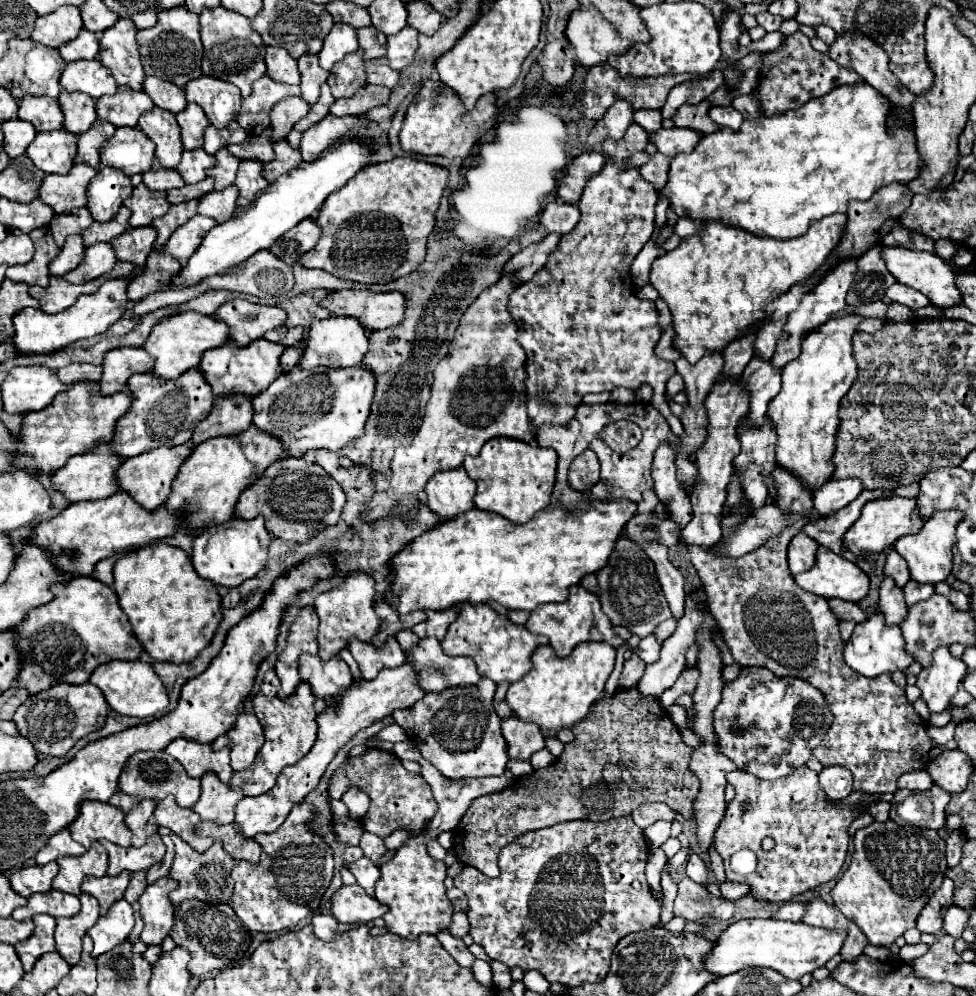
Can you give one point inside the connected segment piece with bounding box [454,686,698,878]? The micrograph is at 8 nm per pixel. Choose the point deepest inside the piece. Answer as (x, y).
(627, 751)

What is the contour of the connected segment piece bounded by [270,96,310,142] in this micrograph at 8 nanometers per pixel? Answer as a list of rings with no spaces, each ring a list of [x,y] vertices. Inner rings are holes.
[[[300,96],[288,98],[288,100],[280,100],[272,112],[270,112],[270,126],[272,126],[272,142],[284,140],[286,134],[292,130],[292,126],[304,116],[308,114],[310,106],[304,104],[304,100],[300,100]]]

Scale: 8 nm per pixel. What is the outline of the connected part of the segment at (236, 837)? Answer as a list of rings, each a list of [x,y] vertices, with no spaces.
[[[210,824],[210,836],[222,840],[224,850],[232,854],[236,860],[248,860],[252,864],[260,860],[260,854],[262,854],[260,844],[256,844],[252,838],[246,838],[242,832],[238,832],[236,824],[222,826],[222,828]]]

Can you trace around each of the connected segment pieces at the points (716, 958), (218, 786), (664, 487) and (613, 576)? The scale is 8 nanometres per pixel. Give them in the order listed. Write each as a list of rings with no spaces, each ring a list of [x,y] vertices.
[[[740,920],[728,926],[728,930],[718,938],[716,948],[706,956],[706,968],[714,974],[732,974],[748,966],[772,968],[790,980],[800,980],[804,974],[812,974],[816,968],[824,966],[832,956],[836,956],[848,936],[848,930],[826,930],[808,926],[804,922],[778,922],[778,920]]]
[[[206,772],[200,780],[202,780],[202,794],[192,810],[198,812],[202,820],[212,820],[216,824],[234,822],[236,802],[244,794],[240,790],[220,782],[220,778],[214,772]]]
[[[662,442],[656,452],[654,452],[654,464],[652,464],[652,478],[654,478],[654,492],[666,504],[672,514],[676,516],[676,524],[684,528],[690,522],[690,498],[684,490],[680,490],[678,480],[676,480],[676,470],[674,470],[674,460],[676,452],[672,450],[670,442]]]
[[[622,538],[618,542],[618,550],[610,556],[608,566],[598,572],[598,588],[600,588],[598,598],[600,598],[602,610],[610,618],[610,622],[614,626],[628,628],[632,634],[640,638],[654,632],[654,628],[662,620],[672,616],[666,604],[666,598],[662,594],[660,582],[656,578],[652,560],[646,556],[646,552],[638,548],[638,544],[634,544],[628,538]]]

